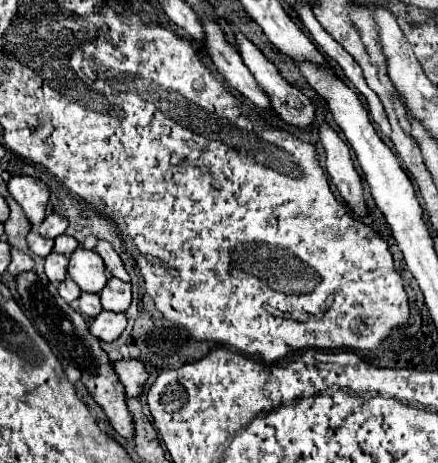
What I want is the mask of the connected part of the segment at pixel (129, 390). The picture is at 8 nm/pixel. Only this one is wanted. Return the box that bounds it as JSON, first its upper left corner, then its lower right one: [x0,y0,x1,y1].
[114,359,148,397]

